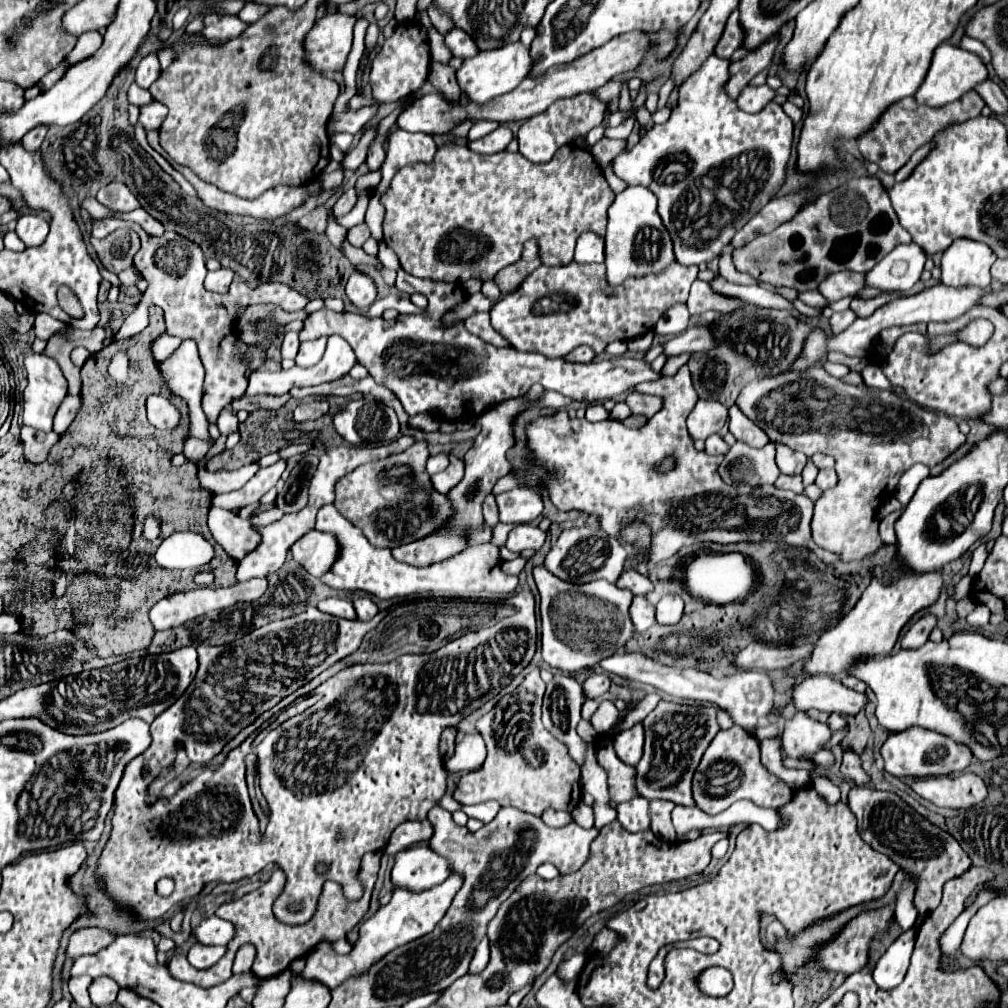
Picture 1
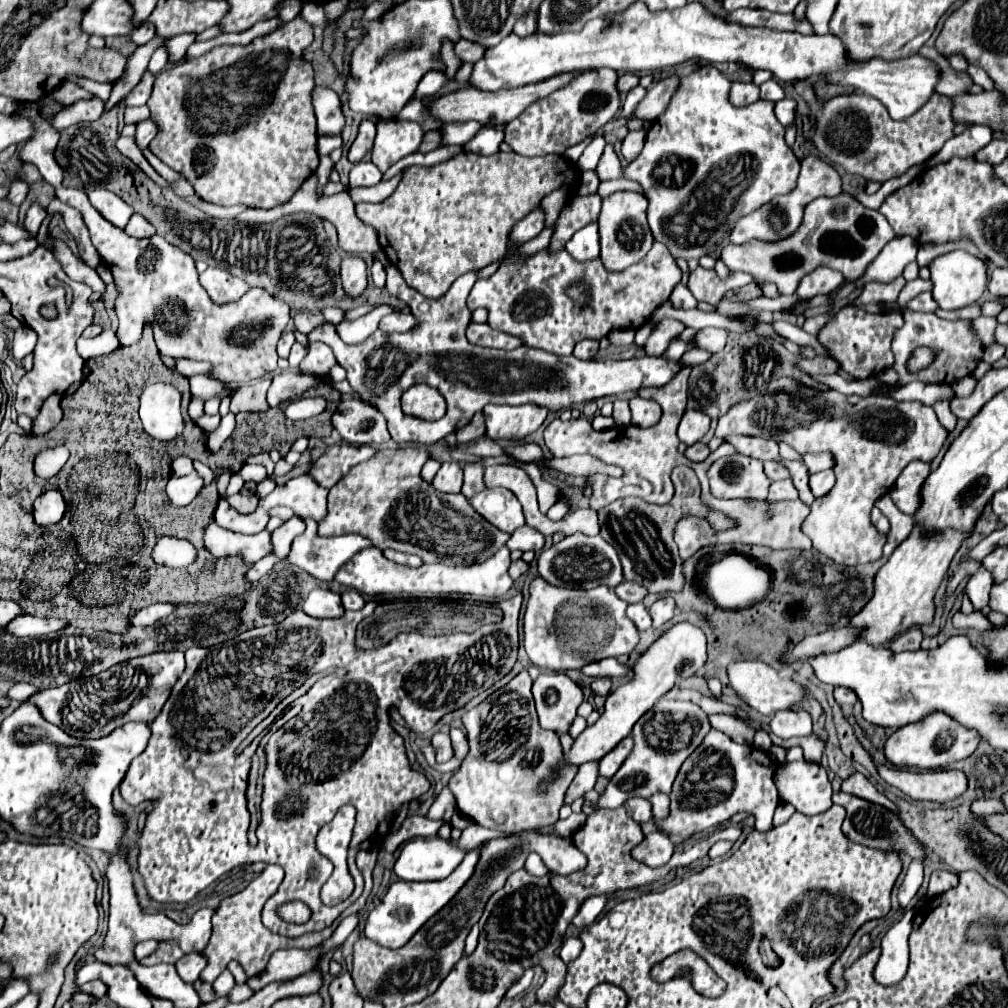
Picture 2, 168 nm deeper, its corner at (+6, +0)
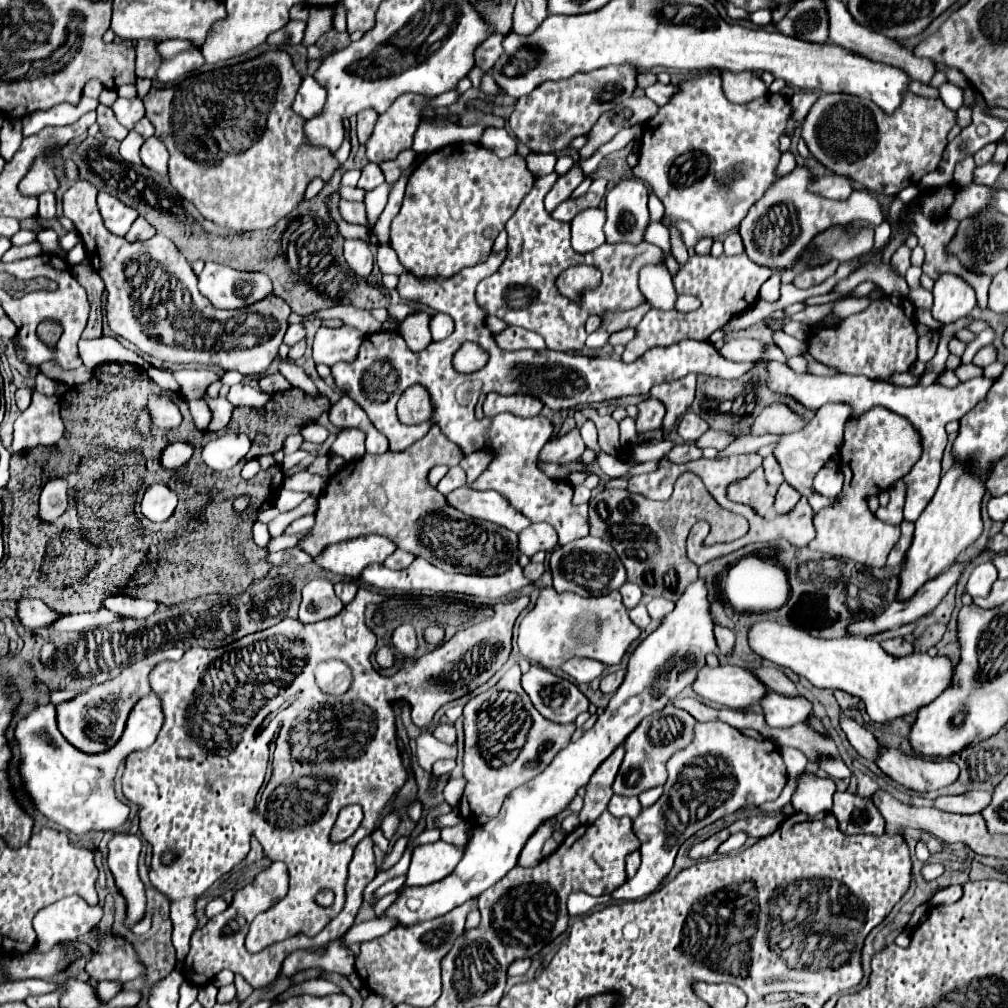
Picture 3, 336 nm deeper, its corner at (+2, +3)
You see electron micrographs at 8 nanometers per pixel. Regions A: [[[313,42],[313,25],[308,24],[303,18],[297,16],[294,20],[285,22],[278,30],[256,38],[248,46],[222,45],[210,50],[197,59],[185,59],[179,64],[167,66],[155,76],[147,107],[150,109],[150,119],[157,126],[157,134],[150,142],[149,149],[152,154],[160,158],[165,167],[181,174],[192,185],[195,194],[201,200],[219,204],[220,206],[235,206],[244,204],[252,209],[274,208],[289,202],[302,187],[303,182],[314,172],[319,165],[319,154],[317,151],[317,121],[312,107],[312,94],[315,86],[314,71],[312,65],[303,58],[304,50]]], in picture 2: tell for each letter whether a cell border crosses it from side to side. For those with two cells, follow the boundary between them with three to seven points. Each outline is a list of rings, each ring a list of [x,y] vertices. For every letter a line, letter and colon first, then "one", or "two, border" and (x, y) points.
A: one

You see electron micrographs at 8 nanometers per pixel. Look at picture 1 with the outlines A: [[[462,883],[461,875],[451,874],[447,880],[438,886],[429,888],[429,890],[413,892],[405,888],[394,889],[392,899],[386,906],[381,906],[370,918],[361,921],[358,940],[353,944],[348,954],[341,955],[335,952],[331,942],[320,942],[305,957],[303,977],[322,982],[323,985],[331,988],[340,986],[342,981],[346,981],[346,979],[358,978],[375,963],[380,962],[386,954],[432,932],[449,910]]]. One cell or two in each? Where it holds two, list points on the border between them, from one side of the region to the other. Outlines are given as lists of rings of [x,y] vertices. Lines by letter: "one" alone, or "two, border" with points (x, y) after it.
A: one

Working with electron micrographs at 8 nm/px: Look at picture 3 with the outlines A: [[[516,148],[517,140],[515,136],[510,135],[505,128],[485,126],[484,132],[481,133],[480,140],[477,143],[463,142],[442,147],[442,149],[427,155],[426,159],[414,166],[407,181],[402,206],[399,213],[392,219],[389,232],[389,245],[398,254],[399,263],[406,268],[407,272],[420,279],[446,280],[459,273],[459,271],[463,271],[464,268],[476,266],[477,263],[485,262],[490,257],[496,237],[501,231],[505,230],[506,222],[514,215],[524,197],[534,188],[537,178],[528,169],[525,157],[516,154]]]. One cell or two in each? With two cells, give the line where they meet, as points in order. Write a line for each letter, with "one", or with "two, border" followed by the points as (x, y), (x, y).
A: two, border (476, 143), (491, 150), (500, 157), (515, 154)

